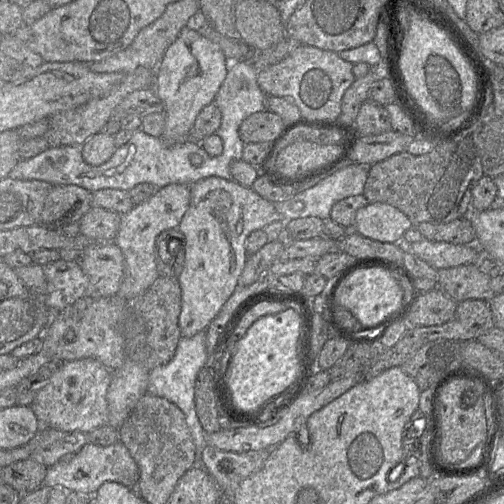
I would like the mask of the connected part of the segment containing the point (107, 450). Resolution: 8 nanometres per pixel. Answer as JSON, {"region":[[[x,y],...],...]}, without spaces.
{"region":[[[117,441],[109,446],[86,443],[79,451],[48,467],[43,485],[48,488],[61,487],[66,491],[94,495],[104,482],[117,482],[136,489],[138,480],[139,468],[135,460],[127,447],[121,441]]]}

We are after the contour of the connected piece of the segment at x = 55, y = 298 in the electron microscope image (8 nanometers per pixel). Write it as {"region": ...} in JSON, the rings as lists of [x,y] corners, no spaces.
{"region":[[[59,259],[44,265],[43,271],[47,293],[42,296],[52,313],[65,309],[87,294],[88,278],[77,263]]]}

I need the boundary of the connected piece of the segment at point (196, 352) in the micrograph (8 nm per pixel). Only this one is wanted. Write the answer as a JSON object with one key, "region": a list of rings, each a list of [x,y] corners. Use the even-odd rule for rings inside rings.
{"region":[[[200,331],[192,337],[181,337],[174,357],[165,365],[150,371],[148,392],[167,399],[178,406],[185,415],[194,445],[197,450],[197,465],[202,466],[201,454],[207,444],[207,433],[201,426],[195,410],[194,392],[198,372],[207,365],[206,331]]]}

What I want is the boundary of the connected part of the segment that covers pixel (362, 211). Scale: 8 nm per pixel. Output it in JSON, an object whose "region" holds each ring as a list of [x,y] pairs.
{"region":[[[375,202],[357,210],[353,231],[376,241],[399,243],[412,225],[410,219],[398,208]]]}

